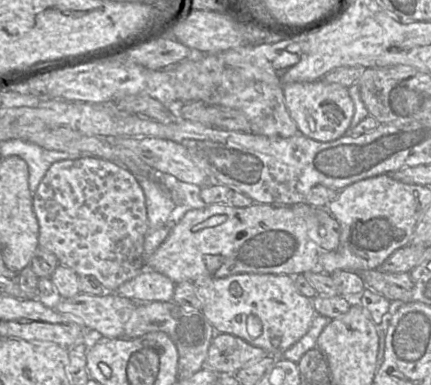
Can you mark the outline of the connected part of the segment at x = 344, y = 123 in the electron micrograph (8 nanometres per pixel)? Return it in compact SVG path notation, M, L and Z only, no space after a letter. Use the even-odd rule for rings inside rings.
M319 79L313 82L288 83L282 89L286 108L299 133L320 142L333 141L347 134L354 114L354 103L348 88Z

